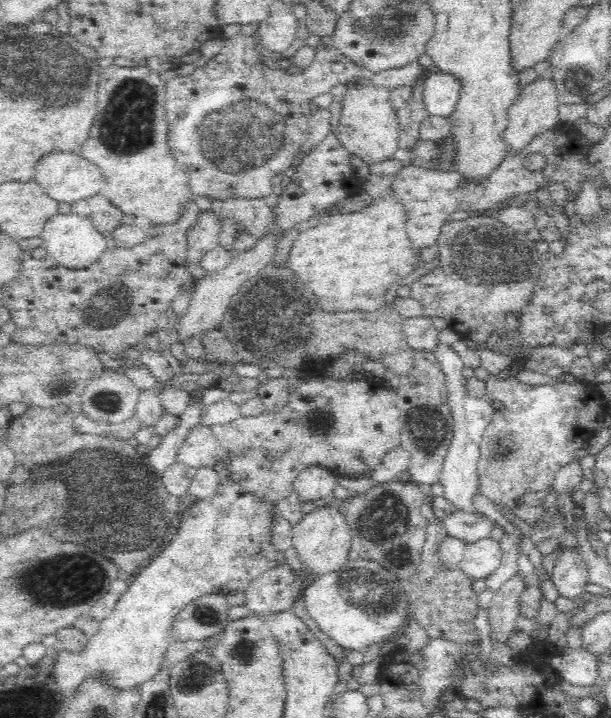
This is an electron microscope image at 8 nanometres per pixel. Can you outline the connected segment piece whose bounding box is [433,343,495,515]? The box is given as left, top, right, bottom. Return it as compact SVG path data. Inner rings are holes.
M439 343L433 352L442 367L442 372L446 375L448 400L453 416L453 437L438 482L443 486L444 499L459 511L468 510L478 515L473 498L479 492L478 461L481 457L479 444L492 420L495 408L486 398L479 399L468 395L466 377L462 375L464 363L457 350L451 348L449 344Z

